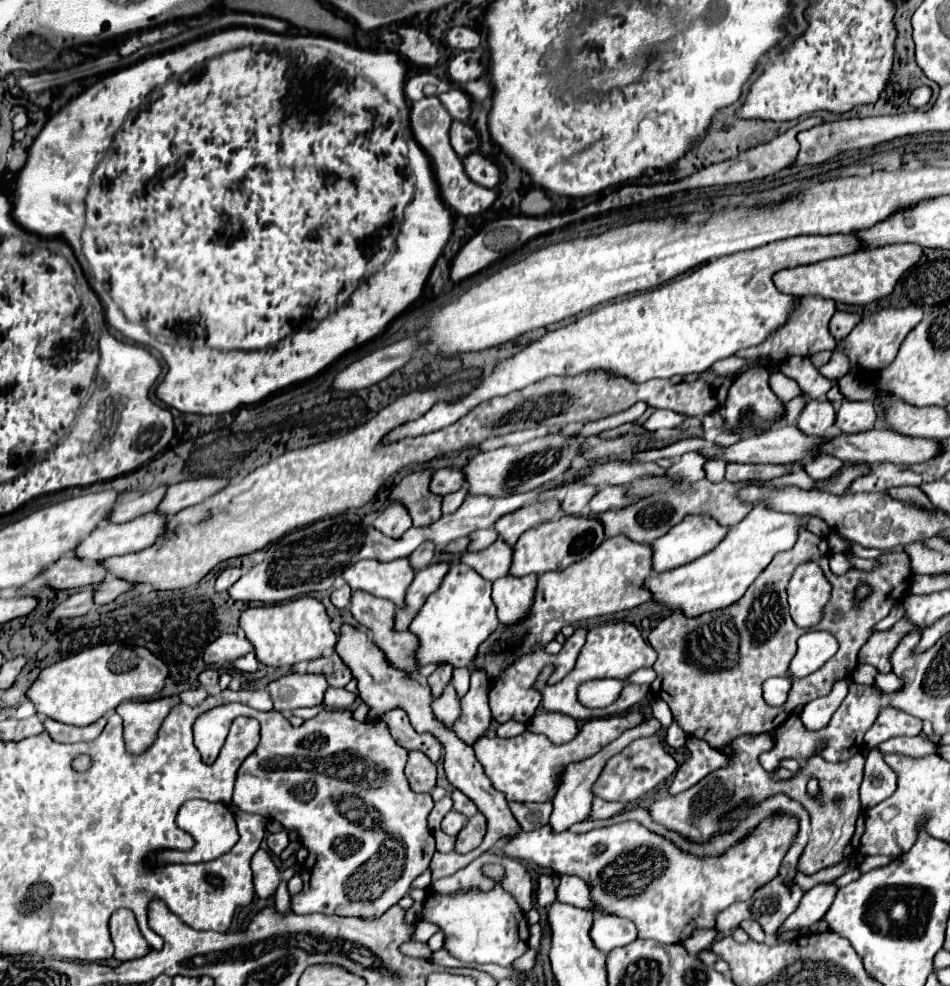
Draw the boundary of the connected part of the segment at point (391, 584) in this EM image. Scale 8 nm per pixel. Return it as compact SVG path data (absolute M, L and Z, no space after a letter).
M406 557L388 563L382 561L358 561L342 573L344 581L356 591L368 591L376 597L384 597L398 607L404 601L404 593L412 583L414 569Z

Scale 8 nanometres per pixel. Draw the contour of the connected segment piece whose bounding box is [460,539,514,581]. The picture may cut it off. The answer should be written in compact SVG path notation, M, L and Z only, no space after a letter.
M500 539L498 543L494 543L492 547L480 551L480 553L470 553L470 551L462 553L460 561L466 563L468 567L472 567L474 571L478 571L484 579L496 581L510 573L512 553L514 553L514 549Z

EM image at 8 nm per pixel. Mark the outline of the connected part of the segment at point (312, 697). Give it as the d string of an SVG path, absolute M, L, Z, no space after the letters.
M290 673L284 675L268 685L268 691L274 701L276 711L294 711L298 707L314 707L322 703L324 689L328 683L324 681L324 675L316 673Z

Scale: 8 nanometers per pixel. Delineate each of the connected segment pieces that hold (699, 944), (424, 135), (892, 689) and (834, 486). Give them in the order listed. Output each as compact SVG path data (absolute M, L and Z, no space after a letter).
M708 929L708 931L694 933L692 937L688 937L688 941L684 943L684 947L686 947L686 951L688 951L690 955L696 955L696 953L700 953L702 949L710 947L710 945L714 943L716 935L718 935L718 931L716 931L716 929Z
M424 97L416 103L412 103L410 107L410 127L414 133L414 139L418 141L418 145L428 153L428 157L432 159L432 167L434 167L434 175L440 187L440 195L442 201L456 213L456 215L478 215L484 213L498 197L496 191L486 189L482 185L476 185L474 181L468 179L468 175L464 173L462 161L456 157L454 149L450 147L450 139L448 139L448 129L450 129L452 117L448 117L448 111L440 105L438 97Z
M878 673L878 675L876 675L876 685L878 685L882 691L886 691L886 693L896 693L896 691L900 691L900 689L904 687L904 681L902 681L900 677L896 677L894 673L888 673L888 675Z
M844 463L834 475L822 479L822 481L814 481L814 491L826 491L826 493L832 493L832 495L848 495L850 493L850 485L858 479L858 477L864 477L872 471L872 463Z

